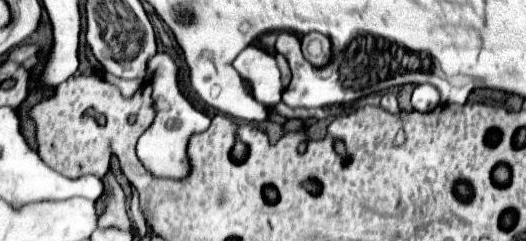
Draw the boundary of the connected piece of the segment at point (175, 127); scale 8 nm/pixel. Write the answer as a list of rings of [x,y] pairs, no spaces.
[[[157,53],[149,61],[146,74],[151,79],[153,85],[153,109],[155,109],[155,119],[151,127],[139,137],[137,141],[137,157],[143,163],[143,167],[153,175],[161,179],[185,179],[191,173],[191,167],[187,167],[187,143],[191,135],[201,133],[209,127],[211,119],[197,111],[181,93],[177,85],[177,65],[167,53]]]

